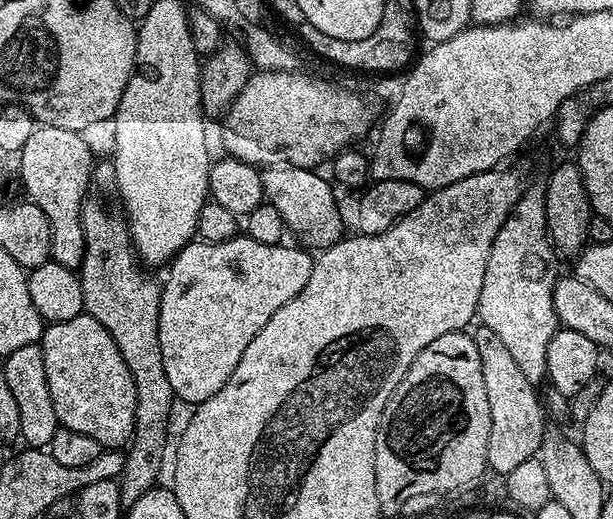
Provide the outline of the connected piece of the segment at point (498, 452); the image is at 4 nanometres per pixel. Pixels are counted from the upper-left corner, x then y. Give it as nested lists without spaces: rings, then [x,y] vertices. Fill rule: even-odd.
[[[484,325],[477,327],[472,337],[476,352],[480,352],[480,368],[484,372],[484,392],[488,392],[488,412],[490,413],[490,431],[488,432],[487,467],[495,474],[514,471],[524,460],[535,457],[542,449],[542,437],[548,429],[544,402],[536,391],[535,383],[520,372],[516,359],[508,352],[500,336],[492,328]]]

